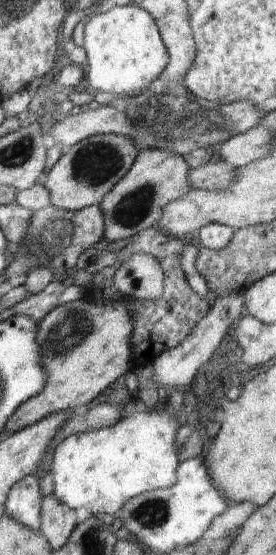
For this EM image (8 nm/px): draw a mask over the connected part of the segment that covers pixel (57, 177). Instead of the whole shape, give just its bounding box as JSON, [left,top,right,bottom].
[45,133,139,211]

